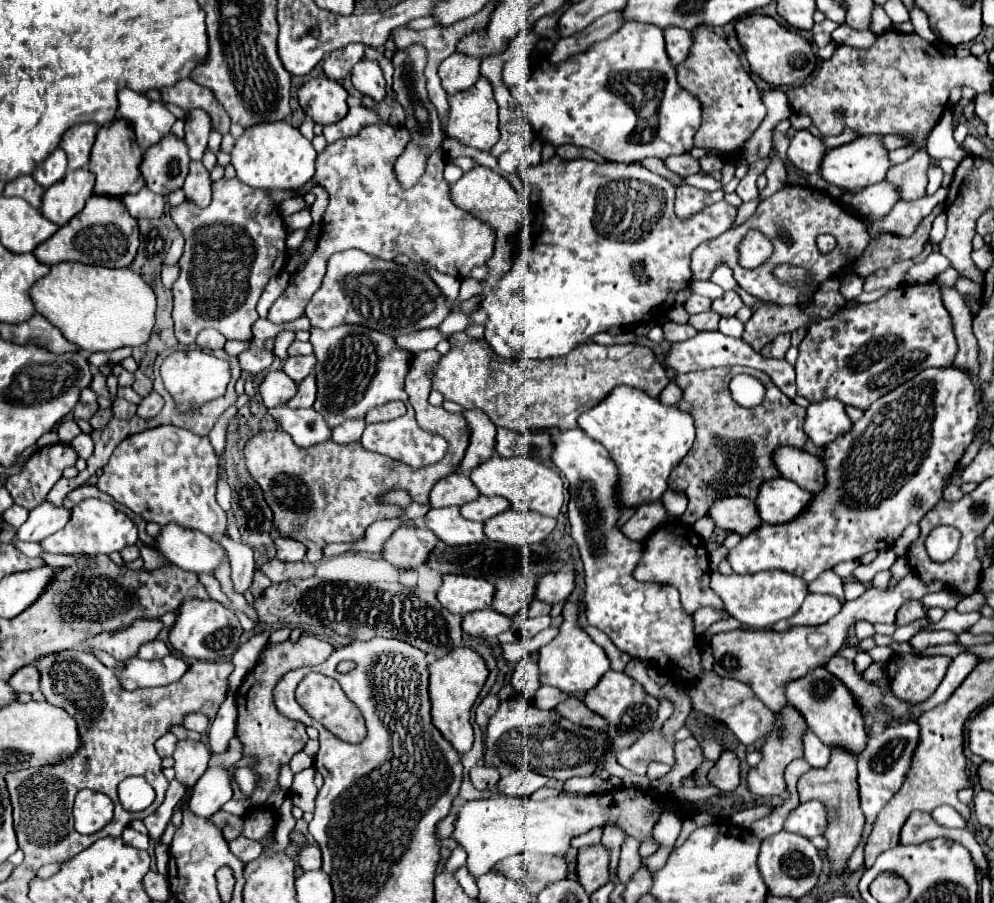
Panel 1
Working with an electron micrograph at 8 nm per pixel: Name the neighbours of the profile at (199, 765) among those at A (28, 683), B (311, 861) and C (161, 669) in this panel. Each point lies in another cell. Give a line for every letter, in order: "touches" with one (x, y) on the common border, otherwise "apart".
A: apart
B: apart
C: apart

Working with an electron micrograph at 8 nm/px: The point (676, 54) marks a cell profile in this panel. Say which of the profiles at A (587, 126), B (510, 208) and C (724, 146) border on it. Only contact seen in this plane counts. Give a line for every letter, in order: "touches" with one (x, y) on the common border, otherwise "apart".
A: touches (666, 50)
B: apart
C: touches (689, 49)

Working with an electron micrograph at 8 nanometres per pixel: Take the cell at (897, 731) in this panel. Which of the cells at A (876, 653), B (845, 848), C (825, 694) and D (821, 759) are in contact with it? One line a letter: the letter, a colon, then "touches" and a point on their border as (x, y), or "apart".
A: apart
B: touches (861, 810)
C: touches (864, 747)
D: apart

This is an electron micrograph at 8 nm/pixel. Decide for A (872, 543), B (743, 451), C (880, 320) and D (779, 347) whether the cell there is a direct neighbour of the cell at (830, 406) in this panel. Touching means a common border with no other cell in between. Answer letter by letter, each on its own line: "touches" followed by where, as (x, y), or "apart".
A: touches (840, 436)
B: touches (803, 424)
C: touches (829, 398)
D: apart

